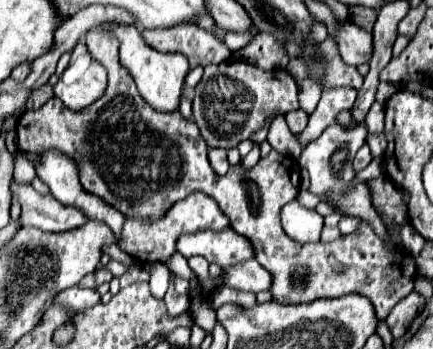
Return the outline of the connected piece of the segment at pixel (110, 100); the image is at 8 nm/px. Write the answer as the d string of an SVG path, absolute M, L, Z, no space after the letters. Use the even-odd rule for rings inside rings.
M95 28L95 30L87 32L85 42L87 42L89 54L107 68L109 86L107 86L105 96L81 112L71 112L69 108L63 106L63 102L59 98L51 98L39 110L25 112L17 122L19 150L33 152L33 154L53 150L53 148L61 150L63 154L71 156L77 162L77 166L81 170L81 184L87 192L99 196L109 206L117 208L123 216L133 216L137 220L143 220L145 216L149 216L151 220L157 220L157 216L161 216L161 212L165 212L165 208L171 208L177 200L183 200L185 196L189 196L191 192L197 192L197 190L205 192L207 196L211 196L217 202L221 212L225 212L225 216L229 218L231 230L235 230L237 234L245 236L251 242L257 262L261 266L265 266L265 270L273 276L273 284L271 284L269 292L271 292L275 302L309 304L317 298L339 298L345 294L361 294L361 296L367 296L371 300L371 304L375 306L375 316L379 320L385 320L387 314L391 312L391 308L399 300L403 300L405 296L409 296L413 292L413 280L415 280L415 270L417 270L415 260L403 260L401 250L385 244L373 232L373 228L367 220L361 220L361 228L357 228L357 232L353 232L349 236L341 236L339 240L329 242L325 246L297 244L283 232L279 212L287 202L297 198L299 184L301 184L297 160L291 160L291 156L287 158L287 156L271 150L269 156L261 158L253 170L241 172L241 166L237 164L237 166L229 168L227 176L223 176L223 178L217 176L213 172L213 168L209 168L207 144L201 138L201 134L197 132L197 124L183 120L183 116L179 112L169 112L169 114L157 112L139 96L131 74L119 62L119 40L109 30ZM329 252L335 254L337 264L343 268L343 272L335 270L335 266L329 266L329 260L327 260Z

